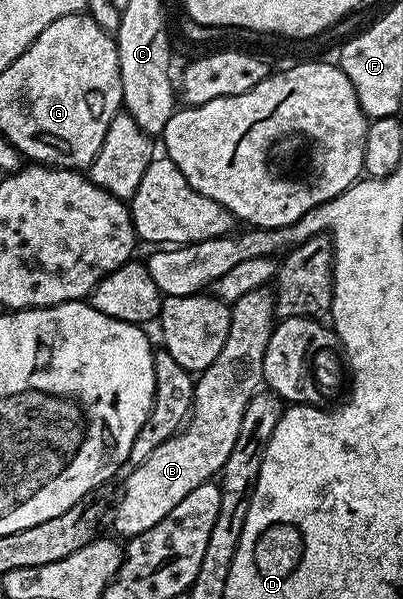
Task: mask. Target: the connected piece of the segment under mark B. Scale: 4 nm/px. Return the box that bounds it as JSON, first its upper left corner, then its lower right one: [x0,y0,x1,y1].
[114,286,275,537]

